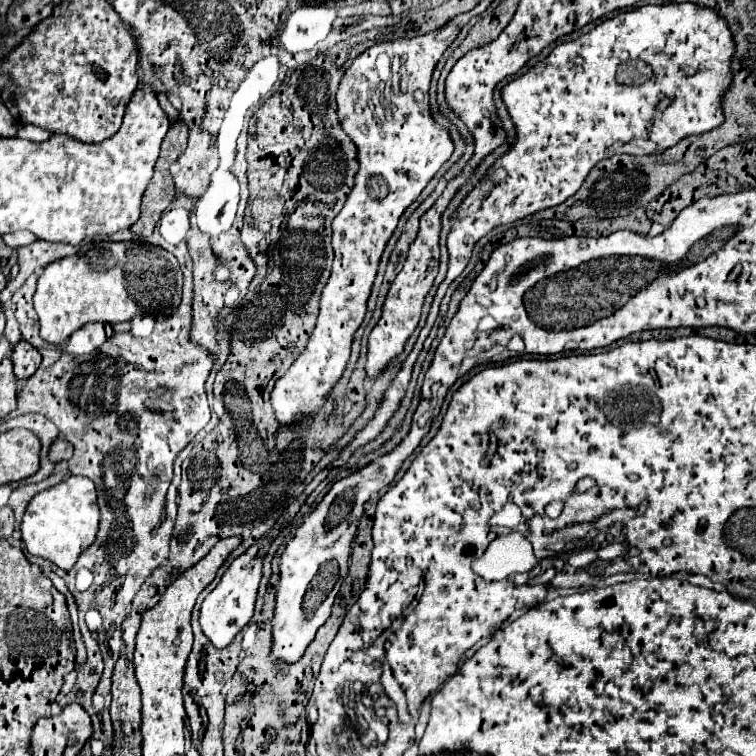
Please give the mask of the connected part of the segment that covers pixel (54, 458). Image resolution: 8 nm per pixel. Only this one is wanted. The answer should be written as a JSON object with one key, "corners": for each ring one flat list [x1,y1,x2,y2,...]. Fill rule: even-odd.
{"corners":[[57,438,49,448,49,460,53,464,57,464,61,460,69,460,71,454,73,454,73,446,65,438]]}

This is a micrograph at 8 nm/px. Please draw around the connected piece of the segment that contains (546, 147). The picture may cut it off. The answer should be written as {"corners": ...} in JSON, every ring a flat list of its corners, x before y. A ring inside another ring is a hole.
{"corners":[[691,2,661,6,647,4,637,10,629,10,627,14,621,12,609,20,603,20,577,40,557,44,547,56,545,66,541,66,541,72,531,68,523,76,505,84,501,88,501,100,505,102,517,132,515,144,505,154,507,180,495,184,485,196,483,190,475,186,459,204,457,222,451,224,451,268,447,268,447,276,437,288,419,338,427,338,437,318,439,302,443,300,445,290,467,266,475,242,491,228,515,222,517,218,525,218,537,210,553,208,565,202,581,188,589,170,613,154,657,154,671,148,677,144,677,140,689,134,703,134,709,132,709,128,717,128,725,118,719,100,731,84,729,66,733,50,733,36,725,20,711,8,703,8],[631,58,645,60,653,68,653,78,641,86,619,86,615,82,615,68]]}

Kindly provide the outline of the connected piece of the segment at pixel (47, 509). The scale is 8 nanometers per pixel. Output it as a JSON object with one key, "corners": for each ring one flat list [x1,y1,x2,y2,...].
{"corners":[[67,476,59,484,35,494,21,522,21,538,33,556,51,560,63,570,73,568,79,554,93,544,99,526,99,506,95,484,85,476]]}

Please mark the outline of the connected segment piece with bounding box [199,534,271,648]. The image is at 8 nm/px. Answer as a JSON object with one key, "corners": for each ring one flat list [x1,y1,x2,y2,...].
{"corners":[[265,534,259,540,255,540,255,544,243,552,241,556,237,556,231,566,227,568,227,572,221,576,219,584,207,594,207,598,201,604,201,628,205,632,205,636,213,642,215,648,225,648,231,644,231,640,237,636,237,632,251,620,253,616,253,608,255,608,255,598,257,598,257,588,261,582,261,568,263,568,263,558,271,546,271,536]]}

